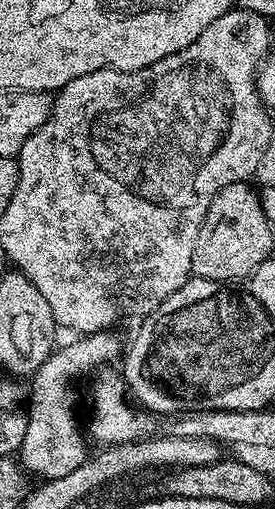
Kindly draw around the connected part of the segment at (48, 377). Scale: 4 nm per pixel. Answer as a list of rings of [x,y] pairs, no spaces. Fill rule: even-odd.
[[[111,328],[99,330],[95,334],[76,337],[76,342],[71,342],[68,346],[60,345],[41,364],[41,368],[30,375],[25,440],[17,455],[28,475],[36,474],[36,479],[39,480],[65,476],[68,472],[81,468],[81,464],[89,457],[88,443],[81,433],[81,422],[79,426],[75,419],[75,398],[71,395],[71,381],[86,370],[94,372],[114,363],[124,353],[125,342],[115,332]]]

